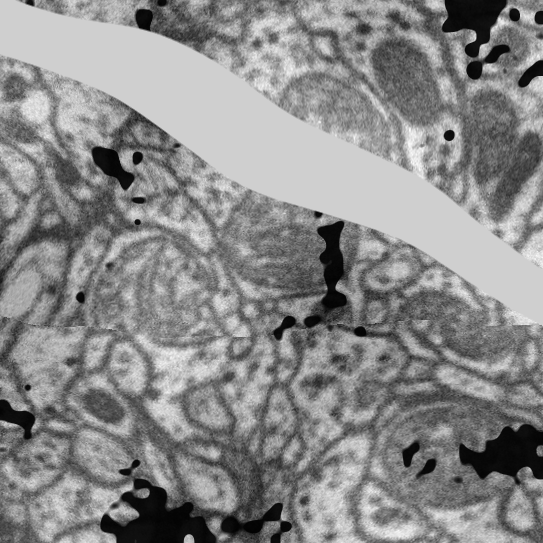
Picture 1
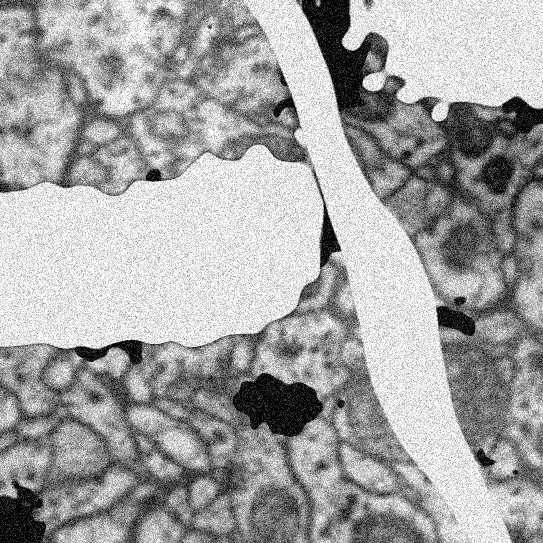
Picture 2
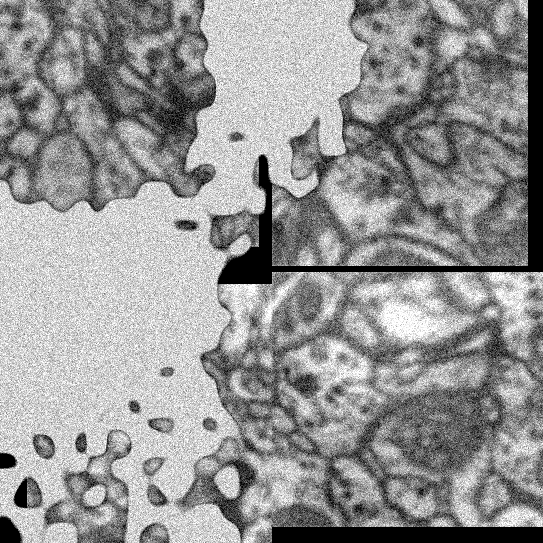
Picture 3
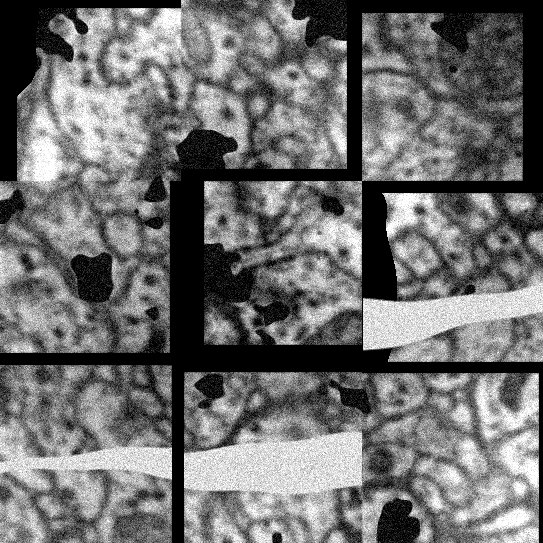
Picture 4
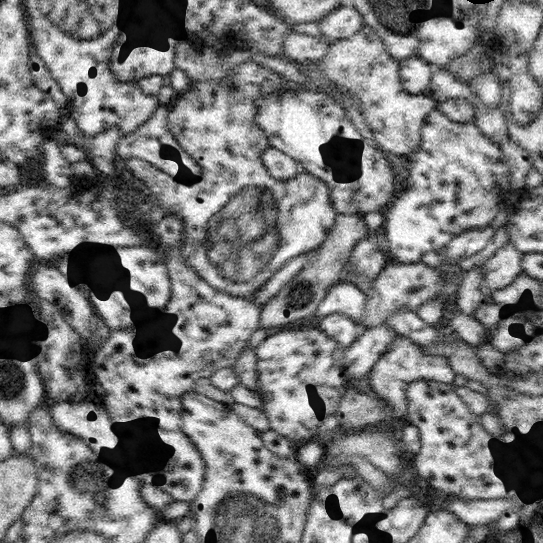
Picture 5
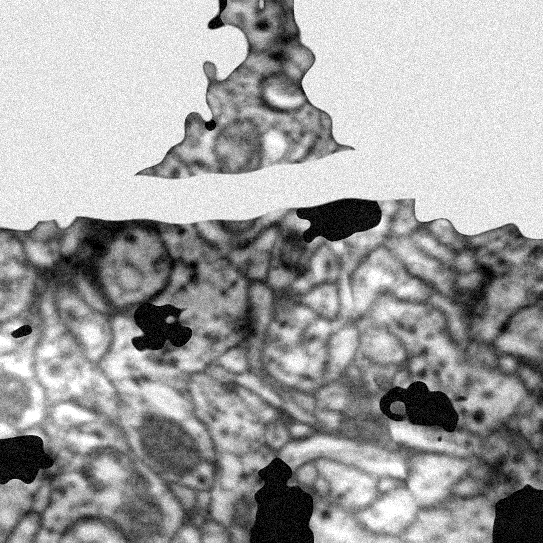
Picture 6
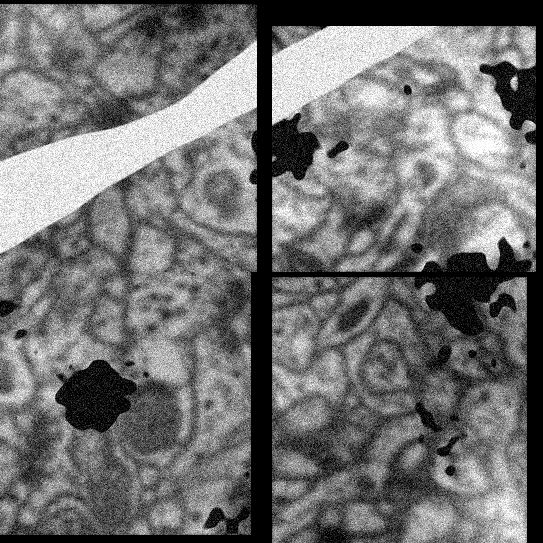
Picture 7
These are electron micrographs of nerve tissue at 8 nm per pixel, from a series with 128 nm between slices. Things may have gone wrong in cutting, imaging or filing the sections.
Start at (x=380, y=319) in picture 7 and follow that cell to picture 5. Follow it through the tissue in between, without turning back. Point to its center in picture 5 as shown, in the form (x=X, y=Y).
(x=403, y=362)

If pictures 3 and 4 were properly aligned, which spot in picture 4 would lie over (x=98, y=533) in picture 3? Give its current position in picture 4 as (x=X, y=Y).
(x=417, y=410)

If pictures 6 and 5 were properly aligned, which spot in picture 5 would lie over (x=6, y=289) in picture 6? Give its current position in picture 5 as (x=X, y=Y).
(x=8, y=283)

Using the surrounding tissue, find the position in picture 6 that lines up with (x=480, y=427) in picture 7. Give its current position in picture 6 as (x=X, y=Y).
(x=465, y=346)

